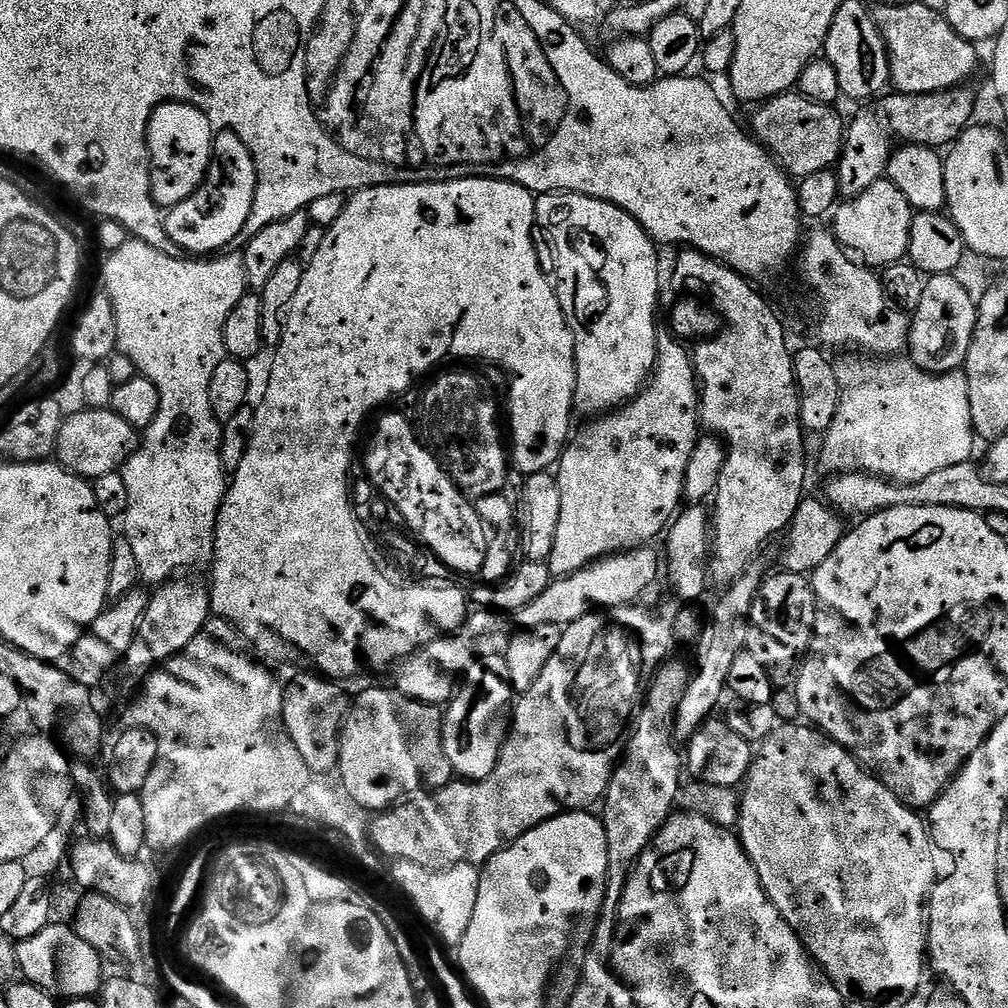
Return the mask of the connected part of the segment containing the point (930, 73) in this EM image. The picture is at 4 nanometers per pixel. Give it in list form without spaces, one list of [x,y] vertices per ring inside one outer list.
[[[880,4],[872,8],[872,17],[884,39],[890,62],[891,87],[905,96],[921,96],[931,92],[945,92],[948,88],[959,88],[976,72],[977,45],[960,37],[947,20],[943,11],[916,4]]]

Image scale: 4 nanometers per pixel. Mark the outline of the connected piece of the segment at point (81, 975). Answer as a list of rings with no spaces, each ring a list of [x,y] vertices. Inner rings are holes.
[[[59,922],[48,924],[42,934],[34,934],[34,938],[26,938],[16,944],[16,967],[27,983],[64,1000],[95,997],[106,979],[104,957],[90,946],[90,942],[82,942],[82,938],[78,938],[75,927],[68,925],[67,928]]]

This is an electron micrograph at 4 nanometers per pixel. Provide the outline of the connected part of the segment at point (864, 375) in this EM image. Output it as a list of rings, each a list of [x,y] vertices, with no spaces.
[[[868,354],[837,356],[840,357],[835,357],[834,367],[840,401],[834,422],[823,433],[824,445],[820,448],[820,464],[828,474],[868,472],[898,484],[909,484],[945,466],[958,466],[958,462],[973,459],[972,447],[978,444],[978,437],[972,428],[970,390],[964,371],[923,372],[908,358],[873,358]]]

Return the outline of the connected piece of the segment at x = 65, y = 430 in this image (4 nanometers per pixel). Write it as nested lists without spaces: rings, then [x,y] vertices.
[[[88,408],[83,411],[76,412],[73,416],[72,413],[65,415],[55,459],[63,464],[69,472],[73,472],[75,476],[82,476],[91,482],[102,478],[102,474],[110,474],[123,469],[125,462],[132,457],[138,447],[138,429],[130,426],[130,422],[126,422],[126,418],[122,418],[118,413],[107,408]]]

